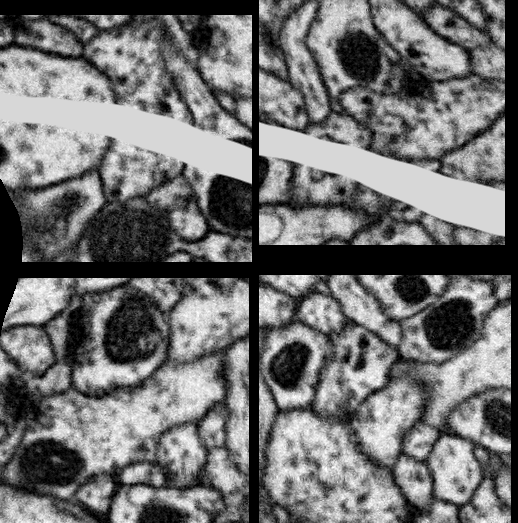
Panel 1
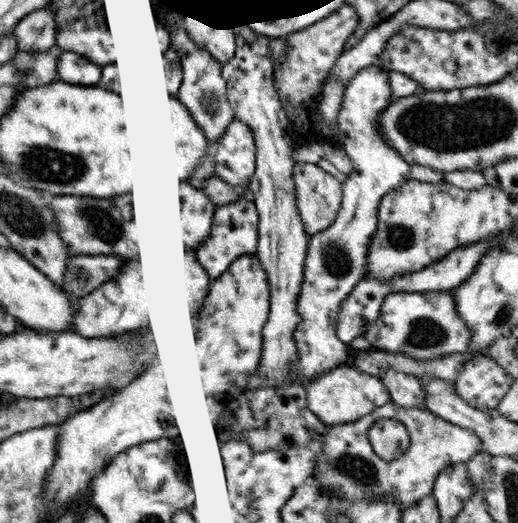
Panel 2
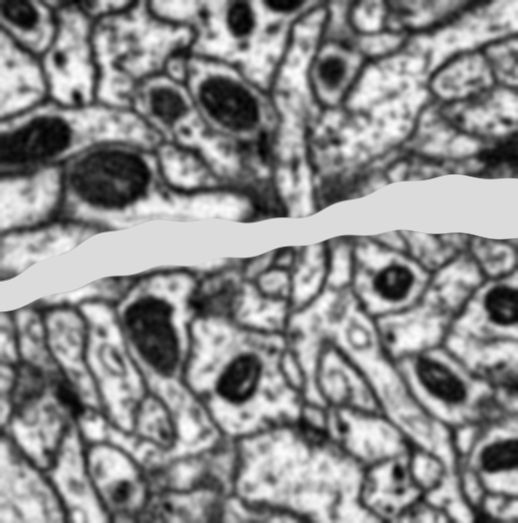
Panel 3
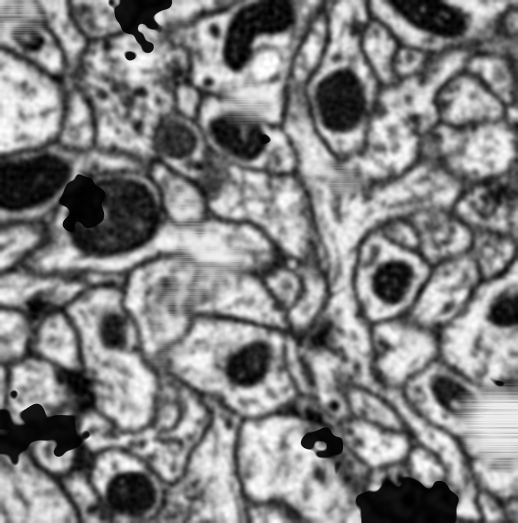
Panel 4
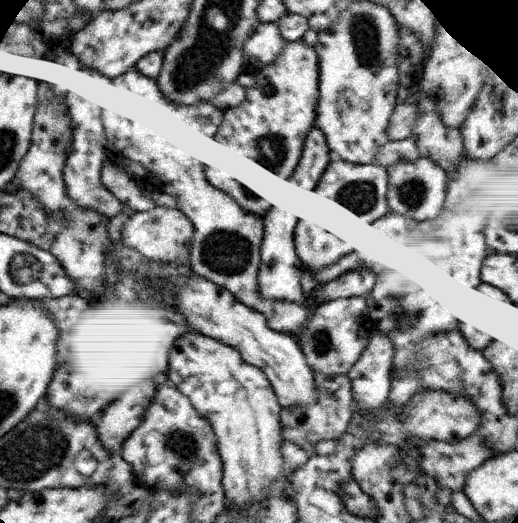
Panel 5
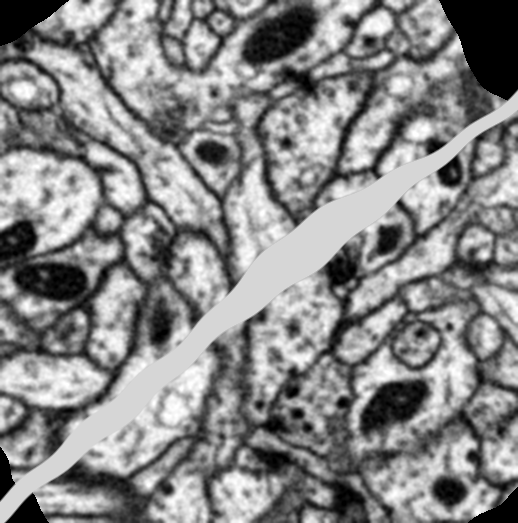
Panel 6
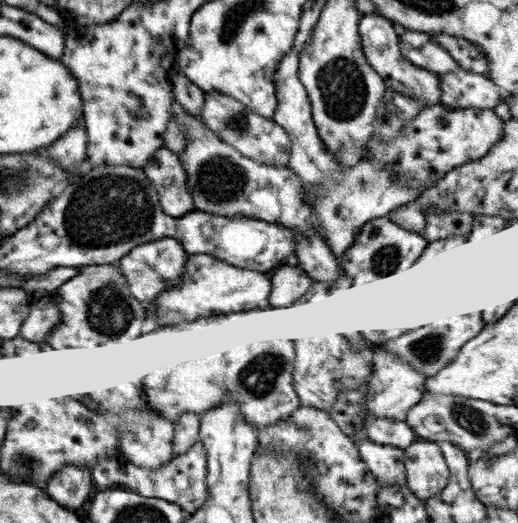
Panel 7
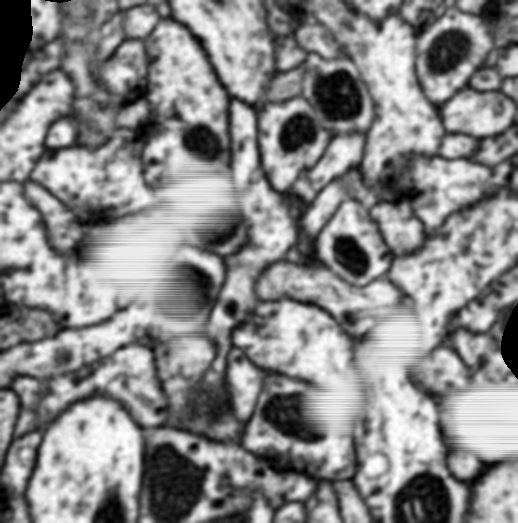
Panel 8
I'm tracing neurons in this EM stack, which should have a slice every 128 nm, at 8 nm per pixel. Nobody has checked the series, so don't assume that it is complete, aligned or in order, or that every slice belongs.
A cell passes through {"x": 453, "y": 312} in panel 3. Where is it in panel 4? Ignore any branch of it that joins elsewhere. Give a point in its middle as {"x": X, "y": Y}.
{"x": 402, "y": 349}

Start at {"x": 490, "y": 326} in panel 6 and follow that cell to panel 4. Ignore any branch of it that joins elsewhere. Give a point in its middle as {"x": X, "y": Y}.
{"x": 426, "y": 470}

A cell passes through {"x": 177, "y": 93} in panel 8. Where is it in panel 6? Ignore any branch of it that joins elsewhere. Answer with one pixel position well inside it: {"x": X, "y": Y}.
{"x": 301, "y": 131}

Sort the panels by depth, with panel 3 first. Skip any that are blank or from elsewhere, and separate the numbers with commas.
3, 4, 7, 1, 8, 5, 2, 6

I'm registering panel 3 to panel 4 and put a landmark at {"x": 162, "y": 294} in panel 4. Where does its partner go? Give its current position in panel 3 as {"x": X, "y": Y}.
{"x": 161, "y": 304}

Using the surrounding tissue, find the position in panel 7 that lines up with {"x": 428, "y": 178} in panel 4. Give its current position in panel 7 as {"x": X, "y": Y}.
{"x": 423, "y": 158}

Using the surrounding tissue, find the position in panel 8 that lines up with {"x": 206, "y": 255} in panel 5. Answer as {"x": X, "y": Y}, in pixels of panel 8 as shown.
{"x": 205, "y": 241}

